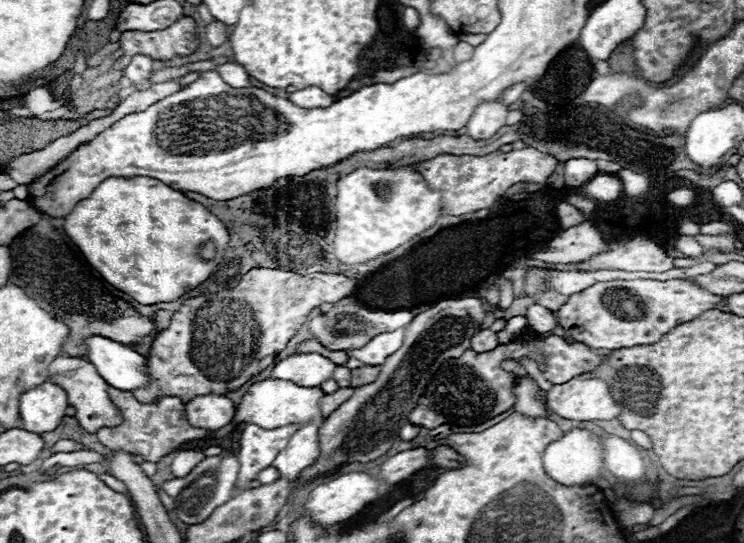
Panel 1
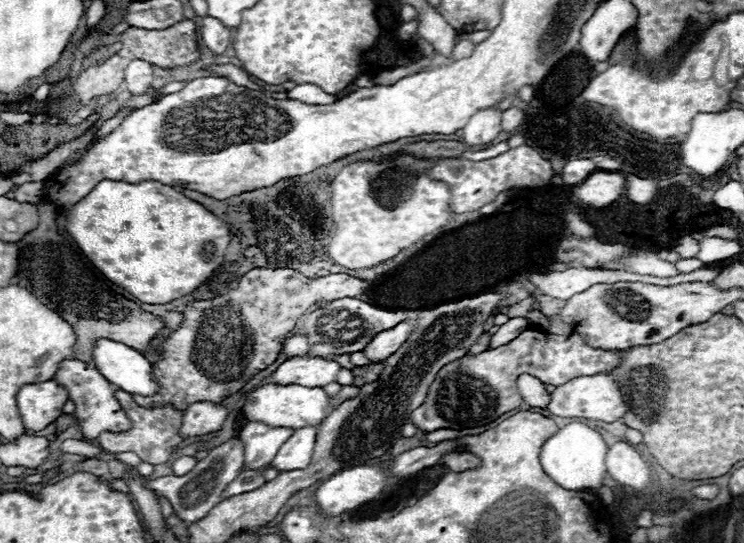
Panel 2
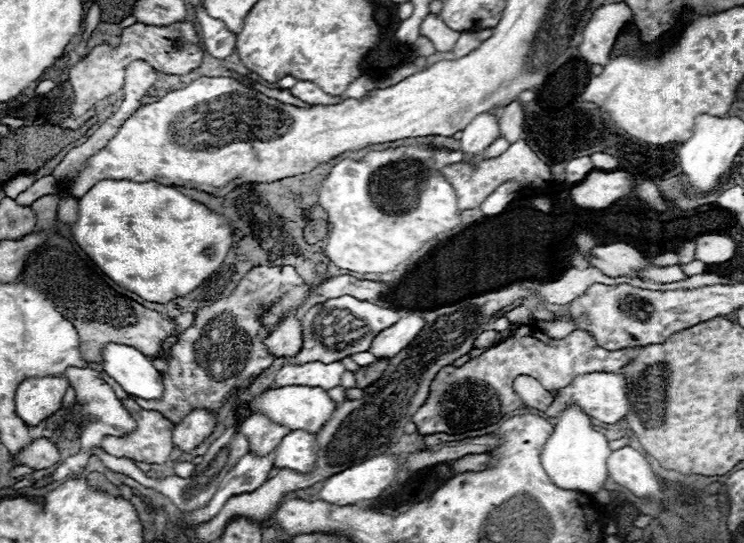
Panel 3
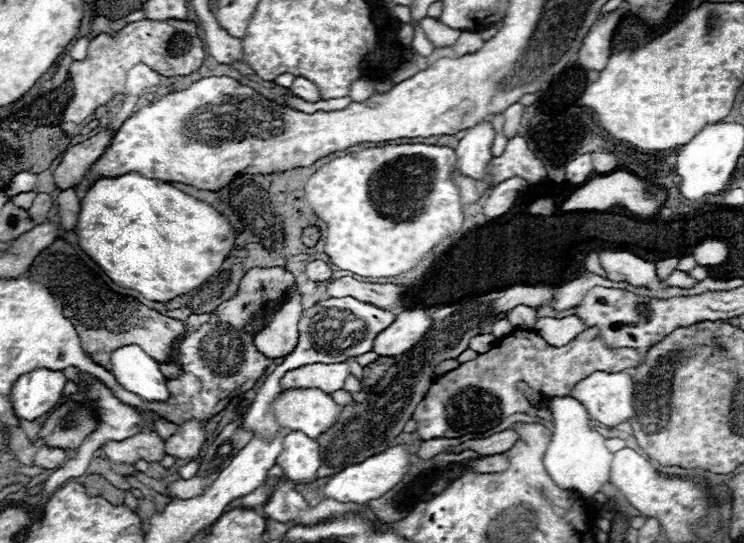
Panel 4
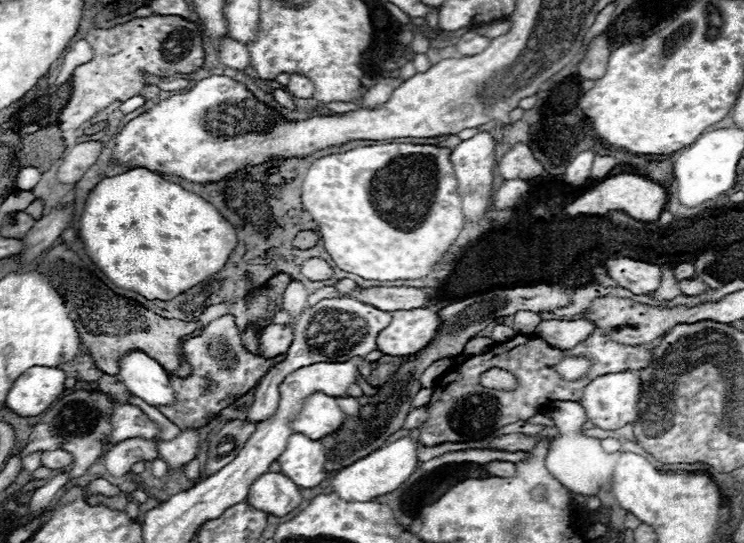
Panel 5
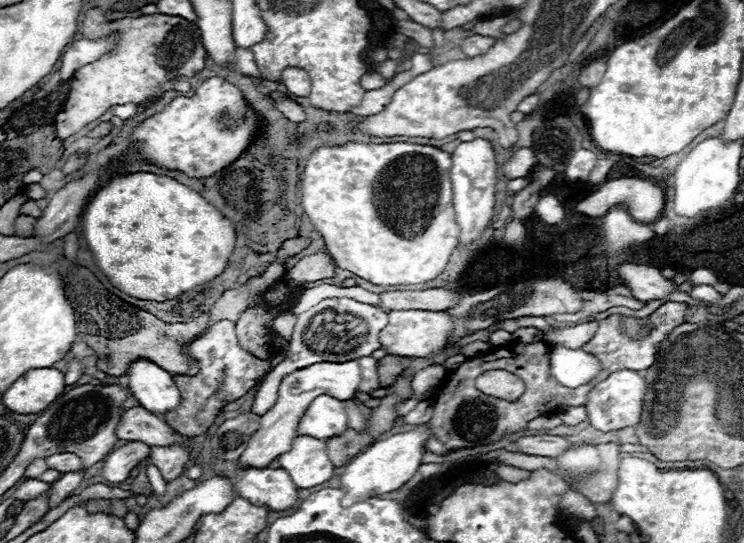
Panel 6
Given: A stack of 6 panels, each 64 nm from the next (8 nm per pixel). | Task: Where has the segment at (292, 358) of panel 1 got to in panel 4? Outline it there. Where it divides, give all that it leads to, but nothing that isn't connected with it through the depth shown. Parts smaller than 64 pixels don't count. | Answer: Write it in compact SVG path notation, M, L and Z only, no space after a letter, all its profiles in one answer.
M346 362L336 364L306 364L296 370L288 370L280 378L280 388L320 388L320 390L340 390L344 386L346 376L350 374L350 366Z

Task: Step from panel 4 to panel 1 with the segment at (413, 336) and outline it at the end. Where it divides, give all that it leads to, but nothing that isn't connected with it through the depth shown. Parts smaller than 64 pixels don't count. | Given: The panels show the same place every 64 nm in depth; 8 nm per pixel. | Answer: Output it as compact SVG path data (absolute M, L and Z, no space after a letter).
M398 328L394 332L382 332L378 336L374 336L366 346L356 348L356 350L348 350L346 354L350 358L358 358L364 364L384 364L384 360L396 352L396 348L400 348L402 344L402 336L404 336L404 328Z

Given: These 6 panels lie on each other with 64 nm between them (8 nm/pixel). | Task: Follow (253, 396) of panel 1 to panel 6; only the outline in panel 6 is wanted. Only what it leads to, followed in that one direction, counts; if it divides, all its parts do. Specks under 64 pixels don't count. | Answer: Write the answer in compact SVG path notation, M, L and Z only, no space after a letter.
M318 396L310 402L308 410L298 422L298 434L312 436L318 440L328 440L328 436L338 436L344 432L348 416L344 404L332 396Z

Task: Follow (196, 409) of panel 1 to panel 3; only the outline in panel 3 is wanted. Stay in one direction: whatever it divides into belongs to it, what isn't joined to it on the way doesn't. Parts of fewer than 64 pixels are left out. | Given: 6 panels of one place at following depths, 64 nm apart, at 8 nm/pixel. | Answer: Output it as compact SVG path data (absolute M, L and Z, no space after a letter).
M204 408L186 414L182 422L172 430L174 446L180 446L184 452L194 450L216 428L216 416L216 412L208 412Z

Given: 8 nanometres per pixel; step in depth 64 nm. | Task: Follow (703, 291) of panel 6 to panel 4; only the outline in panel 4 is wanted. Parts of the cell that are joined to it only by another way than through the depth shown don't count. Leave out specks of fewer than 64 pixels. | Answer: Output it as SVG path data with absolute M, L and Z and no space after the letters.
M674 270L668 278L666 278L666 284L670 286L682 286L682 288L690 288L696 284L694 278L690 278L686 272L680 272L680 270Z

